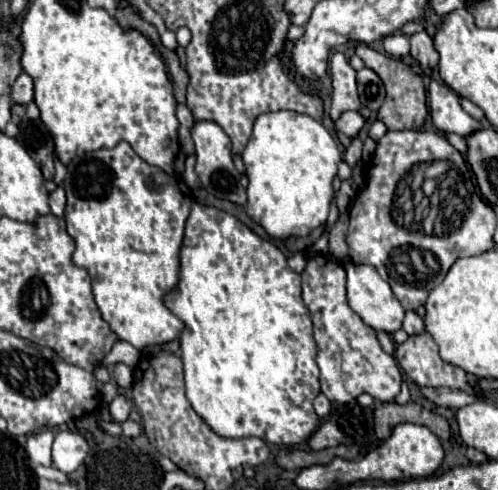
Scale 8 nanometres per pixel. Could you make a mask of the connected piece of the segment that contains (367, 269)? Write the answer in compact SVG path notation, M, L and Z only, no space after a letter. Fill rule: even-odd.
M352 261L346 263L346 273L348 273L348 303L350 307L362 317L362 321L366 325L370 325L376 331L386 331L386 333L396 333L398 329L402 329L402 319L404 319L404 307L400 305L400 301L396 299L396 295L392 293L390 285L376 273L376 269L372 269L370 265L352 265Z

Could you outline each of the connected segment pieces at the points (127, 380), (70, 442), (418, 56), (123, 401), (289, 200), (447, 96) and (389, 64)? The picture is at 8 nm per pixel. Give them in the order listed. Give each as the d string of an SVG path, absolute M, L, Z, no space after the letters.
M116 363L114 379L122 389L130 389L132 387L132 367L128 367L124 363Z
M58 431L52 445L52 461L56 469L64 473L72 473L84 464L88 453L88 443L80 433Z
M426 31L412 35L410 43L412 43L410 55L420 63L422 69L432 69L438 65L438 51L434 49L432 37Z
M118 395L118 397L114 397L114 401L110 403L110 415L112 415L112 419L114 419L116 423L124 423L124 421L128 419L132 407L134 407L134 401L132 401L130 397Z
M276 111L276 113L260 115L254 123L250 141L242 151L242 161L246 167L246 175L250 179L246 213L258 225L262 225L270 237L276 239L306 237L312 229L326 223L334 199L332 181L336 177L336 167L342 161L342 157L336 141L320 121L296 111Z
M432 81L428 95L430 95L432 123L440 131L468 137L482 129L482 125L460 107L460 97L448 85Z
M360 43L356 47L356 55L364 61L364 65L372 71L376 71L376 75L384 81L386 87L386 99L384 105L378 111L378 119L384 121L384 125L388 127L388 131L404 131L404 129L420 129L426 121L428 115L428 107L426 107L426 89L422 83L420 75L414 75L408 67L408 63L404 63L402 59L394 59L388 55L382 55L374 49L370 49L368 45Z

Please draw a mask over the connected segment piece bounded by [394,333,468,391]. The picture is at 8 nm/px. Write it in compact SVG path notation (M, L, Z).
M428 333L410 337L406 343L396 345L394 357L396 357L398 365L404 369L404 373L420 387L434 387L434 389L446 387L446 389L452 389L452 391L468 389L468 375L466 375L466 371L460 369L460 367L444 363L440 359L440 355L438 355L438 345L434 343L434 339Z

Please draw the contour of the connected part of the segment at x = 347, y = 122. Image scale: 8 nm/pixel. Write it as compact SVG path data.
M346 111L342 117L336 121L336 129L346 133L346 135L358 135L358 131L366 125L366 119L358 111Z

